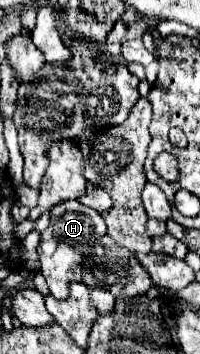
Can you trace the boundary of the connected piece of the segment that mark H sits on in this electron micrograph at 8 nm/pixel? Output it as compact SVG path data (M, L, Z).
M65 200L65 204L55 204L51 208L51 222L47 230L41 232L41 240L37 246L39 262L41 262L41 274L47 280L47 286L55 298L67 298L69 294L69 282L81 282L81 264L87 248L99 240L99 236L105 236L107 228L99 212L83 206L77 200Z

